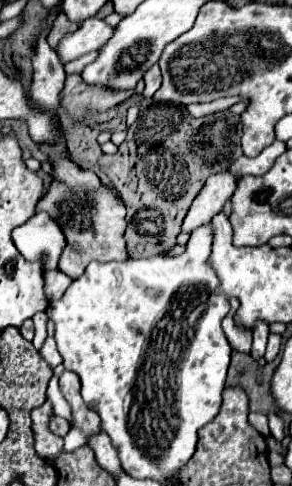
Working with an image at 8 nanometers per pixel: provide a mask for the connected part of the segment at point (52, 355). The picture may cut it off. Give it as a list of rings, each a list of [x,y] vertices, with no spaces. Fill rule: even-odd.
[[[50,336],[44,340],[44,344],[42,344],[42,348],[40,348],[40,356],[48,362],[50,368],[56,368],[58,364],[62,364],[60,354],[58,354],[58,350],[56,350],[56,342],[54,342],[54,338],[50,338]]]

